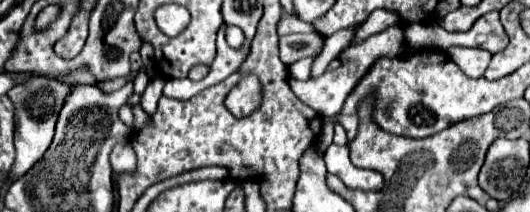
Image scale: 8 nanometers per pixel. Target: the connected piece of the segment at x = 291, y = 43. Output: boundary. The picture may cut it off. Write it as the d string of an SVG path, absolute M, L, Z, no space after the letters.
M294 33L284 35L279 39L279 56L282 62L289 66L294 62L312 55L314 51L322 51L322 37L314 33Z

